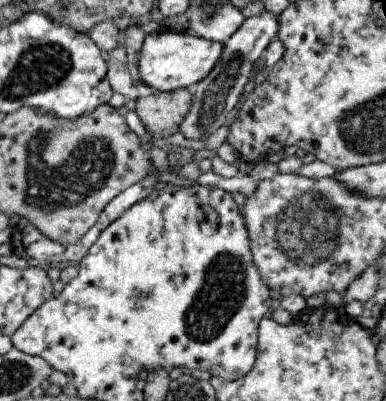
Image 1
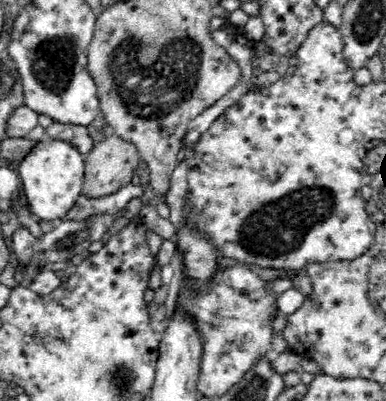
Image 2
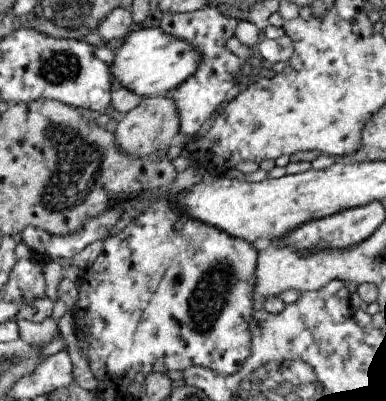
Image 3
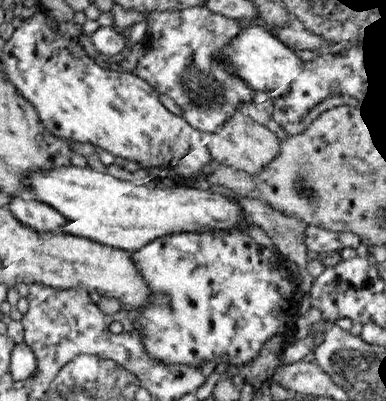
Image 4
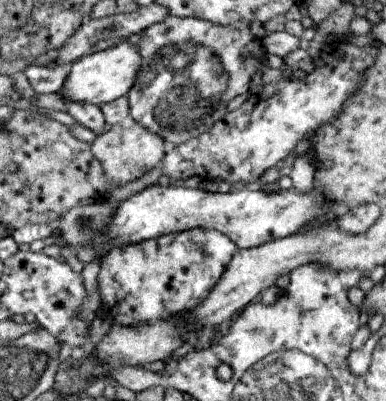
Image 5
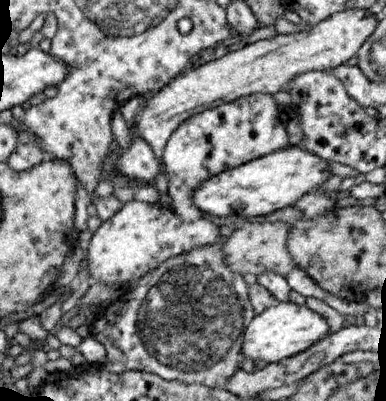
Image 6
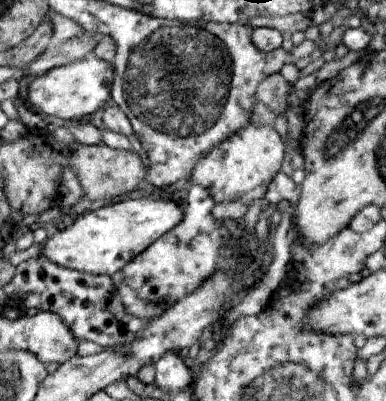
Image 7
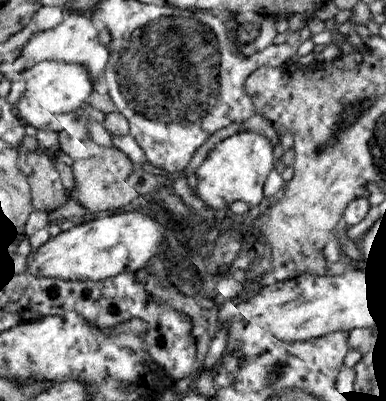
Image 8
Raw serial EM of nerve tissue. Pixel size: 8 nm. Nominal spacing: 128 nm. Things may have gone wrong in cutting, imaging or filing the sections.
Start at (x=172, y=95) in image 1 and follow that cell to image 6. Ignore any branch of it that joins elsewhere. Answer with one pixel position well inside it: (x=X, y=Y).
(x=254, y=246)

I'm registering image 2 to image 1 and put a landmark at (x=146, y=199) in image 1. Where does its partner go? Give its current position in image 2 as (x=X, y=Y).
(x=189, y=154)

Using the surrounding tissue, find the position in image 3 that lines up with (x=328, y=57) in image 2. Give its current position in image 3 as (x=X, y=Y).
(x=53, y=340)

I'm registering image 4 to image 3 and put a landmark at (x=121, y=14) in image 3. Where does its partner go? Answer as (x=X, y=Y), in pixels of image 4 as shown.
(x=270, y=9)

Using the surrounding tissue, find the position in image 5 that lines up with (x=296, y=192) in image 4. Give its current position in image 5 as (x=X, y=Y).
(x=83, y=187)

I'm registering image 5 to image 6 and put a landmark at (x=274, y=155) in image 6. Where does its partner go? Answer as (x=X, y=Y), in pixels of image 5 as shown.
(x=119, y=257)

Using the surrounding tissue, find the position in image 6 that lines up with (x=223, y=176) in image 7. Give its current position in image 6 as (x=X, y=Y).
(x=160, y=221)

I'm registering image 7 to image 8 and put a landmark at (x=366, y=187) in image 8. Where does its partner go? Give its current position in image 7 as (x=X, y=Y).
(x=373, y=194)

